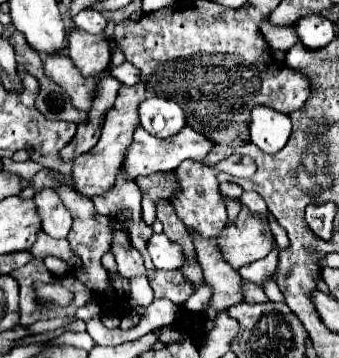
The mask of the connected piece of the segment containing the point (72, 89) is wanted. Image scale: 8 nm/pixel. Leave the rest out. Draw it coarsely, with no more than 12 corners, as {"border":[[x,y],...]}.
{"border":[[60,53],[42,59],[44,75],[68,93],[76,109],[90,109],[101,75],[82,77]]}

